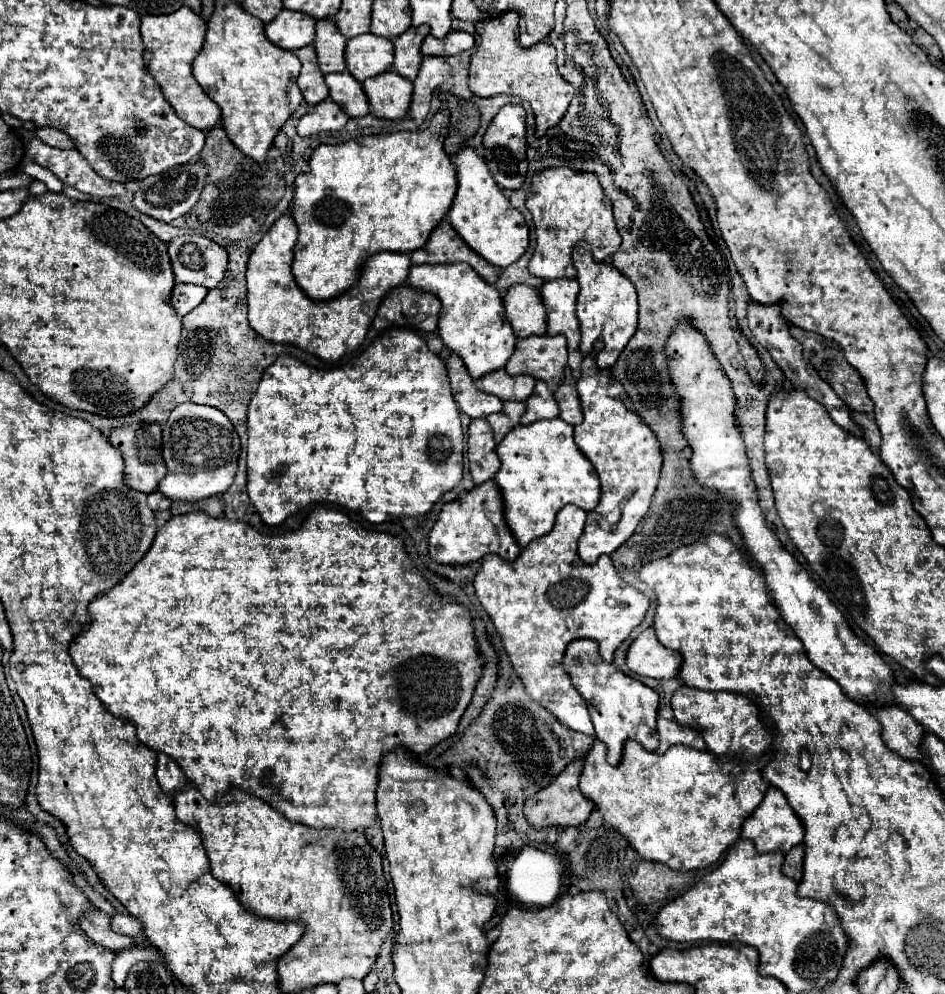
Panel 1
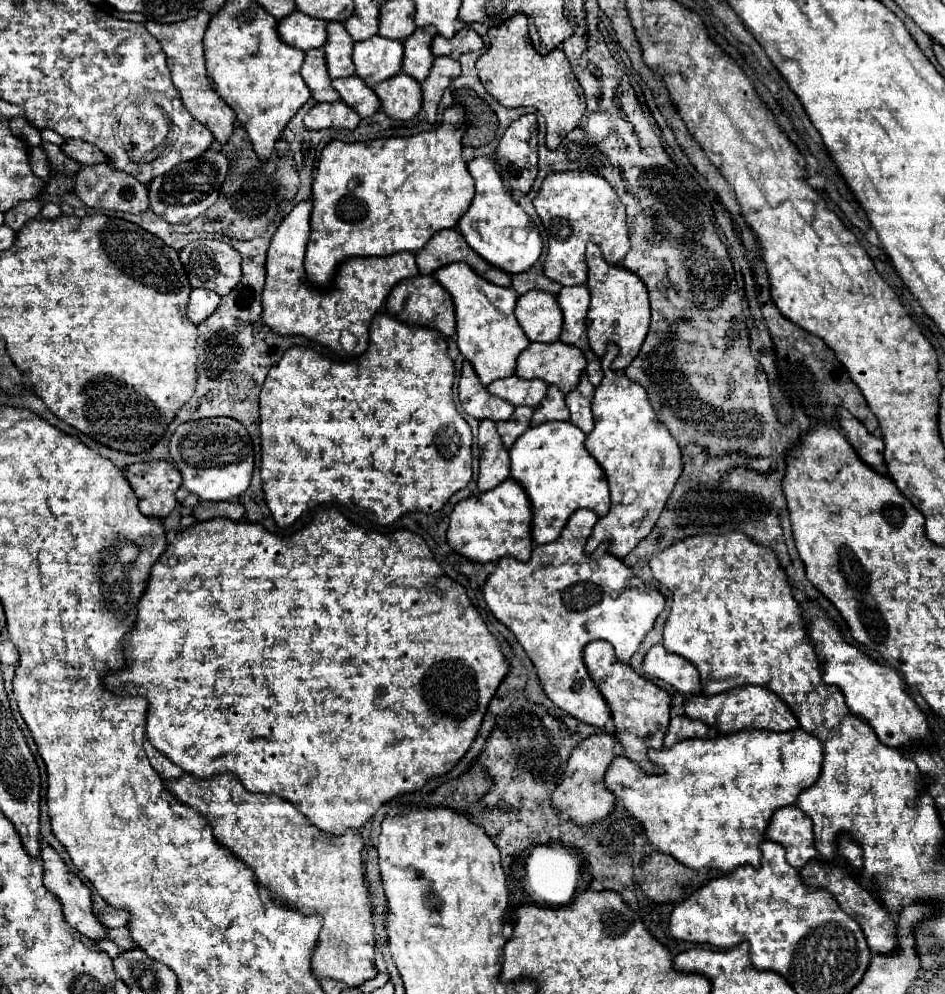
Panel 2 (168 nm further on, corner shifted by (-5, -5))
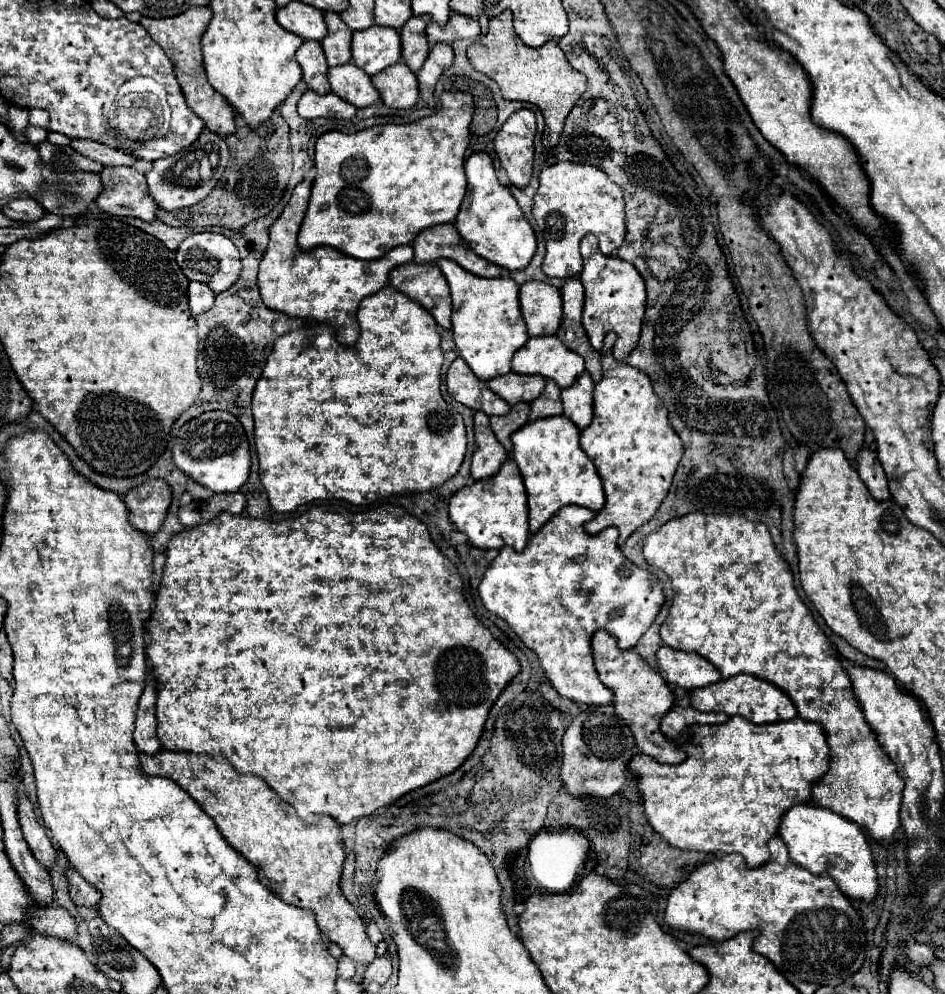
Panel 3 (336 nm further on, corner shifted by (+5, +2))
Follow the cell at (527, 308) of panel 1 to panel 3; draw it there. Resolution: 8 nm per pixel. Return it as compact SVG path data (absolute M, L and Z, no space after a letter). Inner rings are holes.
M527 281L519 289L521 315L529 337L553 335L561 323L561 293L553 285L541 281Z

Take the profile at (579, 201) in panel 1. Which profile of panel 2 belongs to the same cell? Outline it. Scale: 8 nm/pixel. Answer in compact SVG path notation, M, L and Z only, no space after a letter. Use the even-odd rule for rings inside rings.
M553 172L543 180L543 186L533 200L533 206L545 226L549 252L545 260L547 278L577 286L587 280L585 244L595 242L603 250L609 264L619 264L629 252L629 228L625 222L625 206L605 178L591 172Z

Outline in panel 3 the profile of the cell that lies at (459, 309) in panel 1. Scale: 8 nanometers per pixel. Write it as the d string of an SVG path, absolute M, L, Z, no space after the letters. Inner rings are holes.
M449 259L437 261L439 269L443 271L451 297L453 297L453 341L457 345L459 355L477 375L477 379L487 381L497 375L505 375L511 371L511 357L517 349L521 349L529 335L525 321L519 311L519 287L513 283L511 277L497 277L485 279L471 275L469 271L461 269L457 263Z

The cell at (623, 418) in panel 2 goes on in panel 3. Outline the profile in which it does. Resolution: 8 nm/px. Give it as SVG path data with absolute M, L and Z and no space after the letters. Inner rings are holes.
M607 333L603 339L603 379L593 391L593 421L581 431L581 449L595 463L605 489L605 505L585 523L585 531L595 535L613 525L619 529L617 543L623 545L635 529L655 515L665 499L673 473L683 457L683 443L669 425L665 405L653 393L649 377L613 359L611 349L615 339L615 333Z

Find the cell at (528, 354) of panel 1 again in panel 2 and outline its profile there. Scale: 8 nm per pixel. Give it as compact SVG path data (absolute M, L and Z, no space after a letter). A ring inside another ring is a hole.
M531 342L517 358L517 376L525 380L545 380L547 384L559 386L563 394L569 394L579 384L583 370L587 368L585 356L575 346L553 342L541 344Z

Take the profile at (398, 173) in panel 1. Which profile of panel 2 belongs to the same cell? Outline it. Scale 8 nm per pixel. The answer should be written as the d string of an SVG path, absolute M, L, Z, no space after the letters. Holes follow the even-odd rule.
M451 106L445 110L445 116L443 116L443 124L433 130L433 132L419 132L415 136L407 136L407 138L401 138L401 136L393 136L393 138L379 138L379 140L371 140L371 142L355 142L355 144L345 144L341 140L333 140L331 144L327 144L321 152L321 158L319 158L319 164L317 164L317 176L313 180L313 214L311 214L311 238L309 238L309 244L307 244L307 254L305 254L305 272L307 272L307 278L309 282L317 284L317 286L327 286L339 264L345 262L347 258L353 258L353 256L391 256L391 254L397 254L397 252L419 252L427 242L429 238L437 232L437 230L445 230L445 228L455 228L459 218L467 212L467 206L471 204L471 198L475 194L475 184L471 182L471 174L467 170L467 164L465 160L461 158L461 152L463 152L463 134L467 130L469 122L467 122L467 116L463 112L461 106Z

